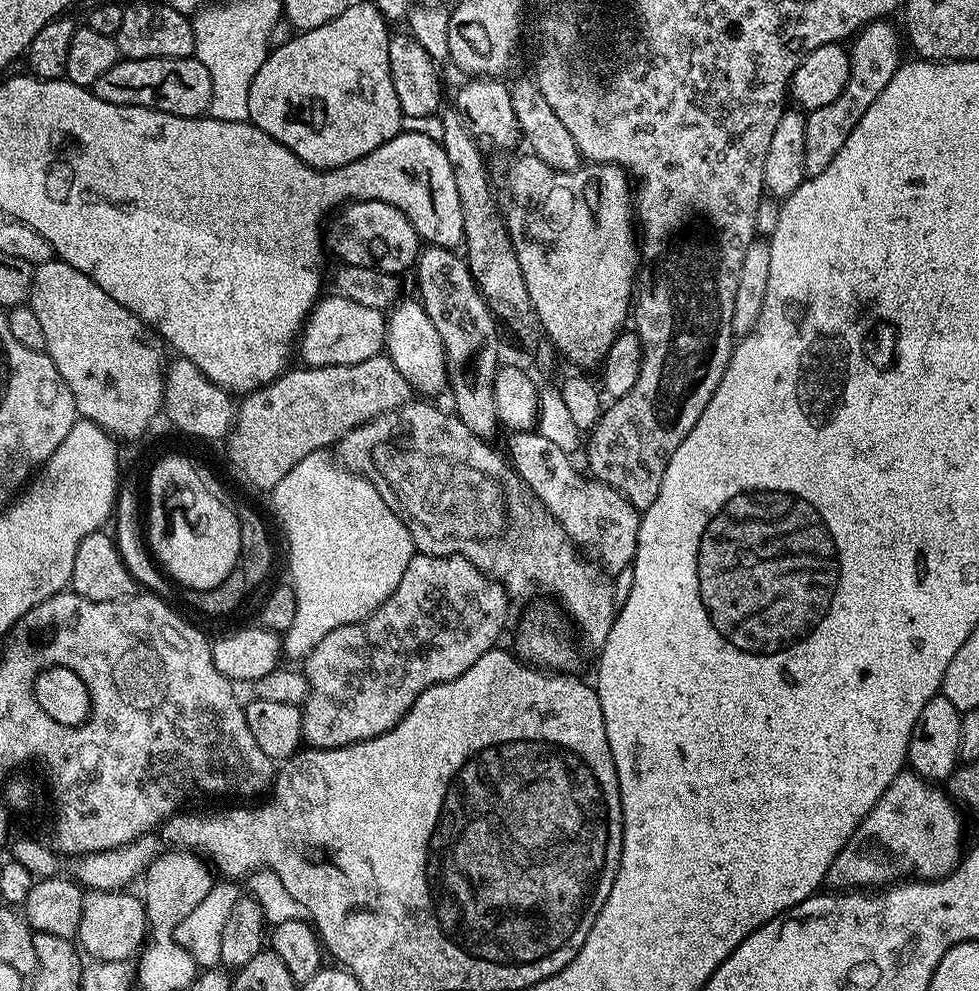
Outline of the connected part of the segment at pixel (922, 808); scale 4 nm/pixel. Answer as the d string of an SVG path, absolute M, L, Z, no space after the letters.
M911 770L900 772L830 866L827 883L836 890L860 890L901 878L941 880L962 859L963 819L961 809L943 787Z

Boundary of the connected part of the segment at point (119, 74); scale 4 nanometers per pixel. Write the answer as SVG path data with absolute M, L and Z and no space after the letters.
M195 55L183 56L182 58L142 58L141 60L117 60L98 82L94 82L90 91L98 98L106 102L114 102L118 106L134 106L135 108L149 108L175 116L203 117L210 106L212 97L212 83L210 82L210 70L202 66Z

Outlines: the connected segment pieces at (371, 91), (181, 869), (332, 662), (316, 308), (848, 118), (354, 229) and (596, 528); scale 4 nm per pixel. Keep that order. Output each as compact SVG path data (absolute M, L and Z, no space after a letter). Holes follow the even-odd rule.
M364 2L364 4L349 3L342 10L342 14L338 14L338 18L326 22L326 26L318 26L314 30L306 30L293 35L293 40L288 40L285 44L278 45L277 48L275 45L269 51L268 57L262 62L258 74L254 74L254 78L250 82L250 98L248 99L250 114L248 120L266 134L270 134L270 138L274 138L282 146L289 148L303 164L308 164L311 168L321 170L341 168L366 154L370 154L370 150L378 150L378 146L390 142L390 138L394 138L402 130L402 124L400 124L402 113L398 106L398 94L394 94L394 82L390 78L390 62L388 61L390 31L388 32L388 28L390 28L389 21L385 20L384 15L371 2Z
M170 850L168 852L168 854L164 855L163 853L152 861L142 882L142 885L144 884L142 899L149 924L148 938L176 936L175 932L179 929L181 922L190 916L191 911L198 906L199 902L202 902L202 899L206 898L214 885L213 871L202 863L201 857L196 853L187 850Z
M453 554L451 556L422 556L413 555L410 566L406 566L406 574L398 582L398 586L392 589L390 598L377 612L372 612L364 620L359 620L357 624L347 624L345 628L335 628L314 650L306 657L302 664L304 677L308 679L308 698L302 705L302 730L304 731L303 743L309 748L341 748L346 744L356 744L359 740L369 740L370 738L382 734L386 730L393 728L404 715L414 706L414 702L422 695L427 688L442 682L448 682L461 676L482 654L486 654L491 648L497 647L500 631L504 628L504 619L508 616L508 604L510 597L507 591L501 590L485 573L472 565L465 556Z
M335 294L325 295L312 305L298 333L301 365L321 368L329 364L357 364L366 358L381 355L384 348L386 316L379 307L362 306L362 302L350 302ZM381 312L381 313L380 313Z
M879 18L871 23L863 25L855 36L851 37L848 53L848 80L844 88L830 102L821 108L811 109L807 113L804 125L806 126L806 158L804 159L804 175L814 178L822 174L834 162L834 158L846 146L846 138L858 126L858 122L870 110L874 98L886 90L890 78L899 70L902 63L900 57L900 40L902 44L902 32L891 24L888 18Z
M354 200L345 203L336 214L326 224L326 248L340 259L341 265L375 268L389 274L401 274L415 265L422 243L412 225L415 223L402 210L381 200Z
M536 431L512 432L509 435L506 456L512 469L524 481L529 493L546 506L573 540L589 540L596 547L599 563L609 573L615 574L623 568L625 571L636 557L641 513L610 485L601 484L595 478L583 480L576 473L571 458L550 437Z

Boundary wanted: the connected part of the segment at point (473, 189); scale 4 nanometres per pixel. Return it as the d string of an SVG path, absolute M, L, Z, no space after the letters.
M455 107L446 108L439 113L441 132L438 132L438 139L444 145L446 158L450 158L450 166L454 170L454 182L458 186L458 200L462 206L464 222L463 247L468 248L468 252L466 251L468 268L472 271L480 292L487 300L488 307L497 317L502 320L504 318L511 330L532 348L542 340L540 320L530 302L530 294L526 290L526 282L522 278L518 258L512 249L508 228L504 225L501 205L498 200L496 204L495 198L492 197L484 156L476 145L479 144L477 137L473 136L466 127L463 115L457 112Z

